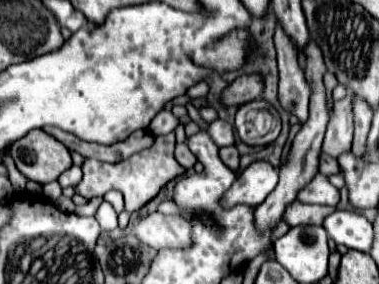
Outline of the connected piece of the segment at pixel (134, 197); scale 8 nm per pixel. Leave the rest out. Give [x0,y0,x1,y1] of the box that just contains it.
[76,134,186,214]

